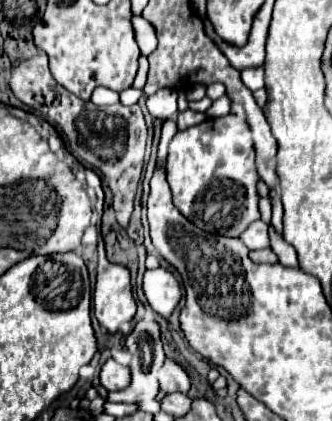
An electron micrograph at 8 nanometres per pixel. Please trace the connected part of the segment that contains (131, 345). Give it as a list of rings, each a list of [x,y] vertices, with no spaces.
[[[152,318],[140,320],[134,330],[126,338],[126,348],[132,354],[130,370],[132,370],[132,384],[124,390],[108,392],[110,402],[126,402],[126,404],[140,404],[144,400],[154,400],[158,396],[158,370],[164,364],[164,350],[162,350],[162,340],[160,340],[160,326]]]

